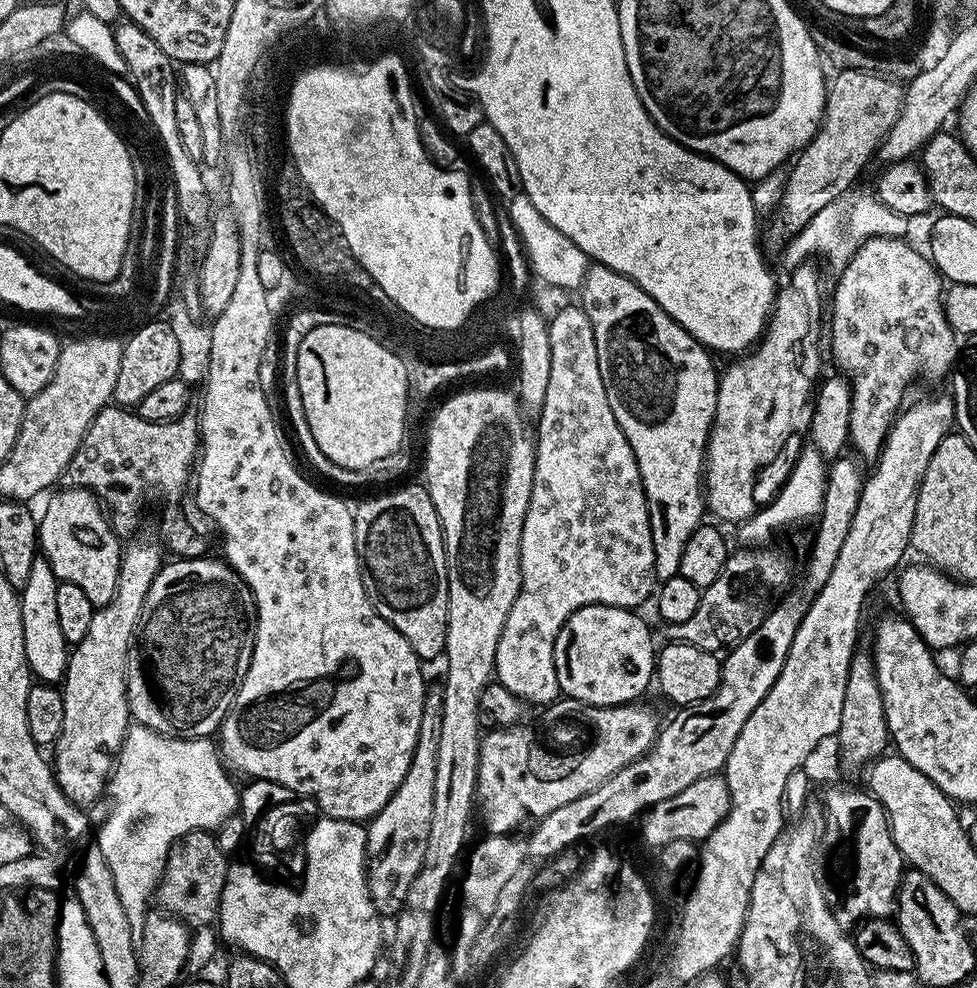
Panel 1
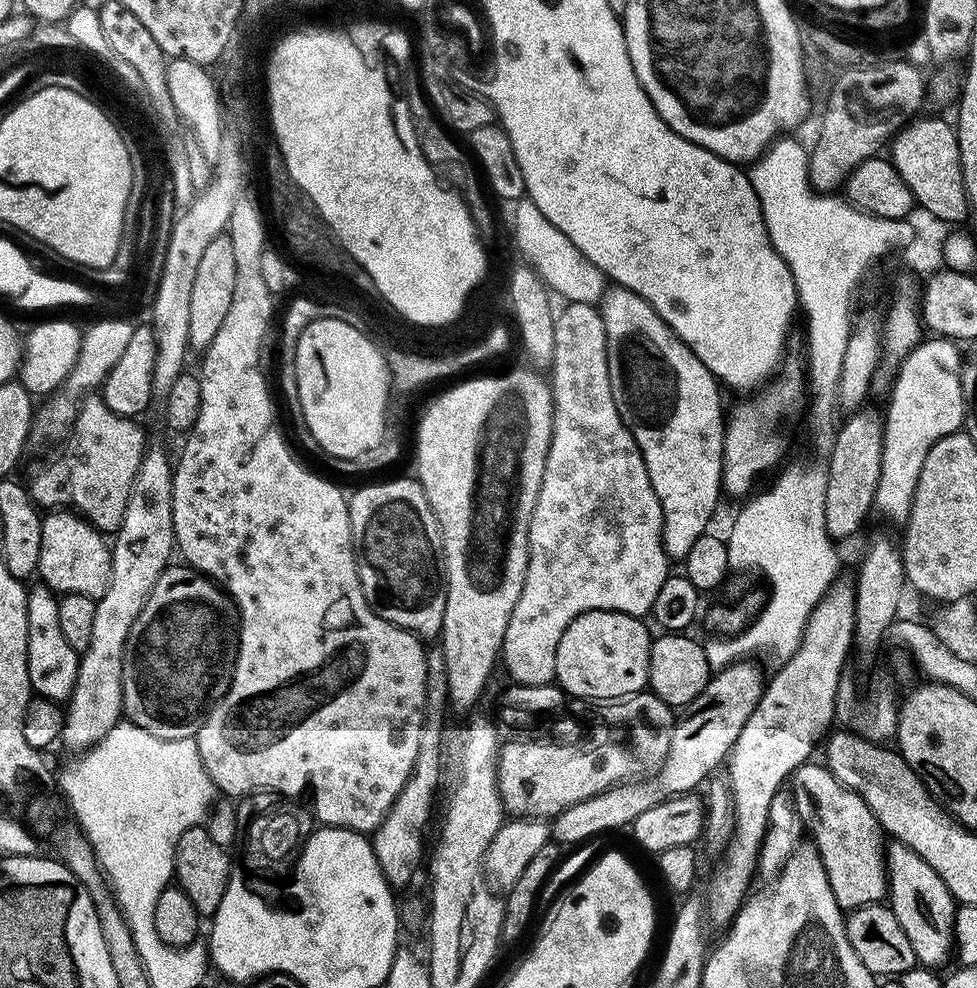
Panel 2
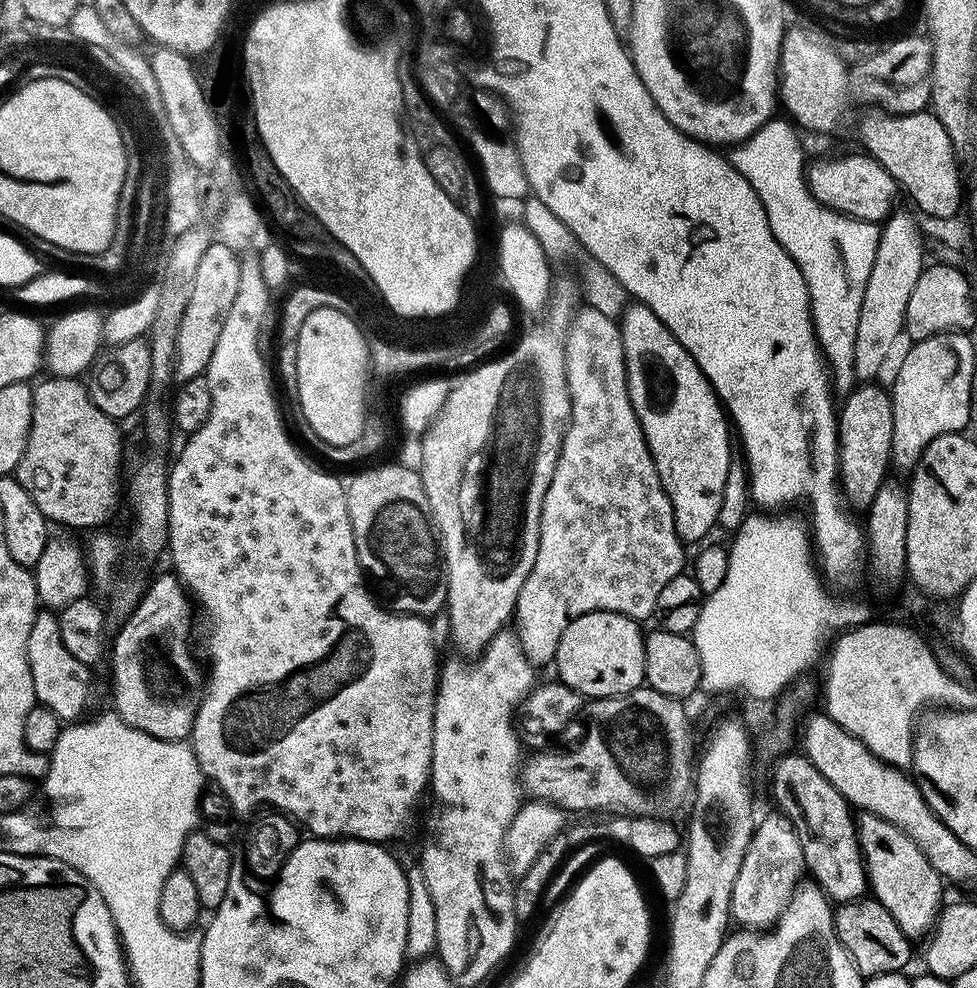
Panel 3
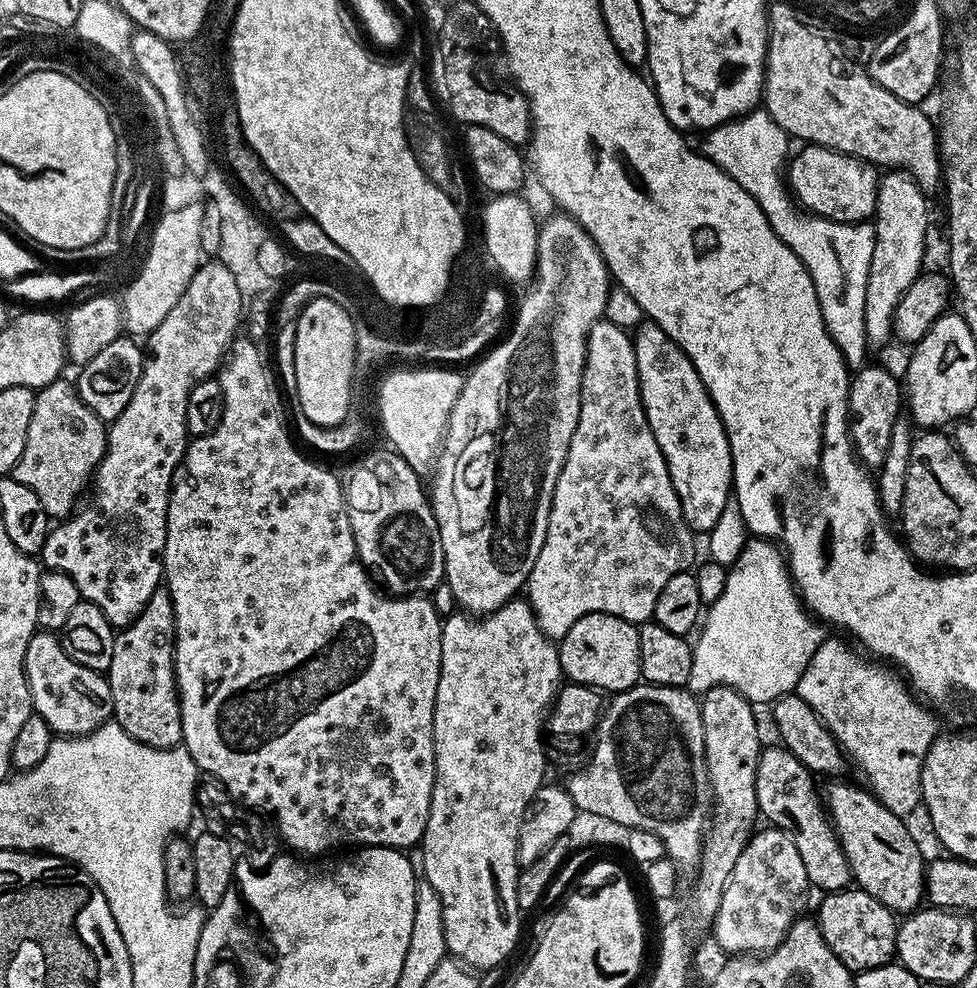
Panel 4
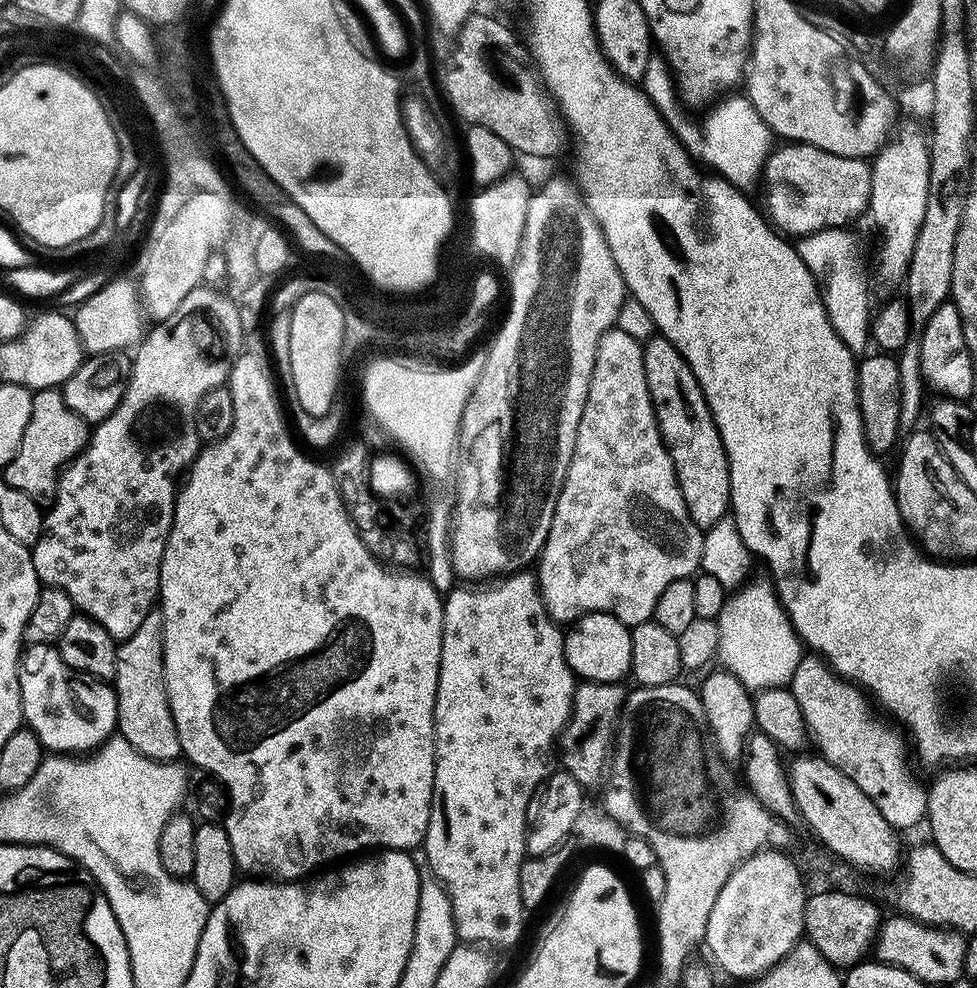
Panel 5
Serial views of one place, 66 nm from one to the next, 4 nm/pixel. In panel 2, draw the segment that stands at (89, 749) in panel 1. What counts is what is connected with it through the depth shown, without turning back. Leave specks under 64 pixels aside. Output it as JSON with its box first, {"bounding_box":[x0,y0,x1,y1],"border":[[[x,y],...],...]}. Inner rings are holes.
{"bounding_box":[63,447,174,750],"border":[[[149,447],[144,453],[138,474],[132,483],[132,489],[126,502],[126,510],[122,518],[122,526],[115,532],[110,544],[112,553],[112,574],[108,577],[108,588],[96,601],[94,610],[94,627],[90,633],[90,646],[86,646],[80,656],[78,678],[74,682],[72,695],[66,701],[64,713],[63,743],[72,748],[87,750],[93,748],[102,737],[118,723],[124,711],[124,647],[128,641],[130,626],[138,618],[154,582],[174,560],[174,518],[172,517],[172,469],[170,456],[160,448]]]}

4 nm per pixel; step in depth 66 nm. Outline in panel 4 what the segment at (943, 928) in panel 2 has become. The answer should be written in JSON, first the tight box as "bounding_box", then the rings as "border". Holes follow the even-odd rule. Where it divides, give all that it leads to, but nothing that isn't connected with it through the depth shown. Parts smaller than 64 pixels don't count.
{"bounding_box":[826,782,926,914],"border":[[[832,782],[826,792],[826,811],[836,829],[842,854],[848,859],[850,876],[866,894],[878,898],[893,914],[911,914],[921,907],[926,896],[926,859],[920,853],[912,832],[901,817],[895,816],[867,787]]]}

